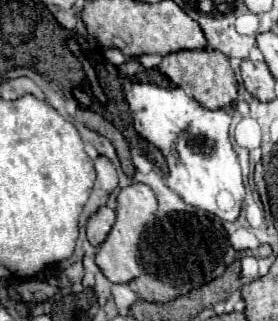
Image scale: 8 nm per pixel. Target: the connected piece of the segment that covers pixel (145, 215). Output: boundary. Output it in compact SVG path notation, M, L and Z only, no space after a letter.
M132 183L132 185L128 185L128 187L124 187L120 191L118 209L116 209L116 223L114 223L108 239L100 245L100 249L96 253L96 265L100 267L100 271L104 273L104 277L108 281L112 281L112 283L128 283L128 281L136 279L141 274L138 243L146 223L154 219L156 209L158 209L158 199L156 199L154 191L148 185Z

